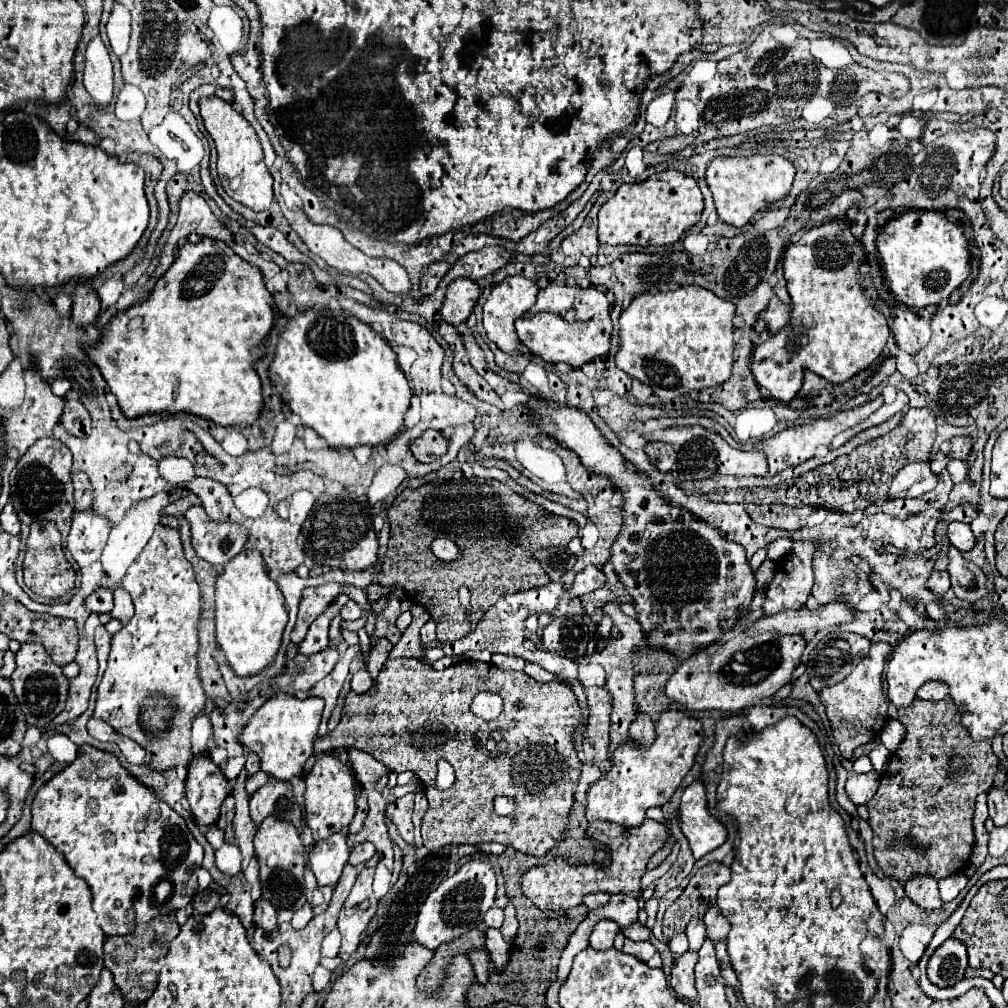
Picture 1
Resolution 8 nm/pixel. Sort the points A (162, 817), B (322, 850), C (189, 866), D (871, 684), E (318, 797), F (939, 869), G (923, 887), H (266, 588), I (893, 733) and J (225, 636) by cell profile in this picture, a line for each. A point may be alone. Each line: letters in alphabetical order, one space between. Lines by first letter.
A C
B
D
E
F
G
H J
I

